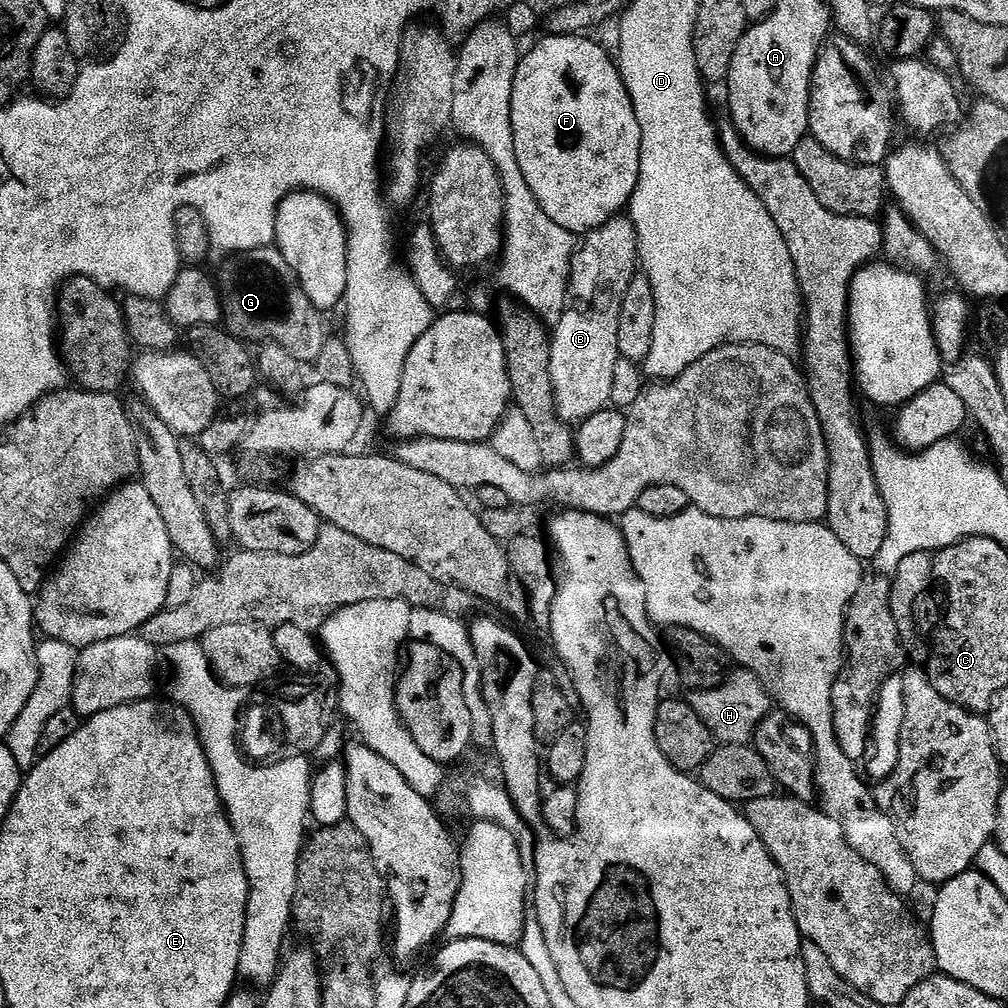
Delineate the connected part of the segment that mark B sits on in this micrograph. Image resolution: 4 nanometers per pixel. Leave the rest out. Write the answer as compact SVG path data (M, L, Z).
M624 214L614 217L613 220L607 220L593 232L587 233L579 241L576 251L572 253L568 304L564 307L562 318L551 333L550 378L553 396L556 399L556 413L562 420L579 422L609 407L614 366L620 360L618 314L622 314L622 298L626 298L627 287L638 275L639 264L638 234L631 219Z

